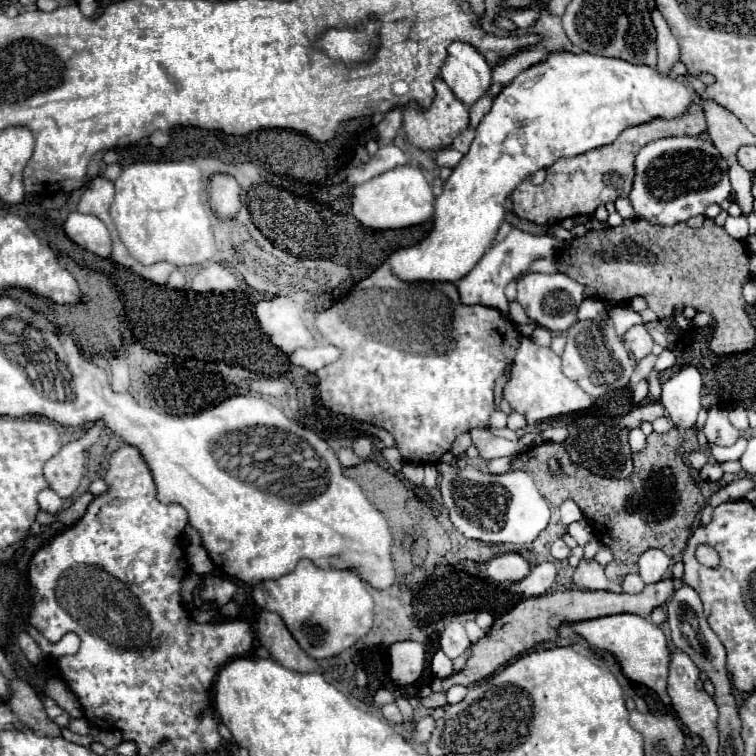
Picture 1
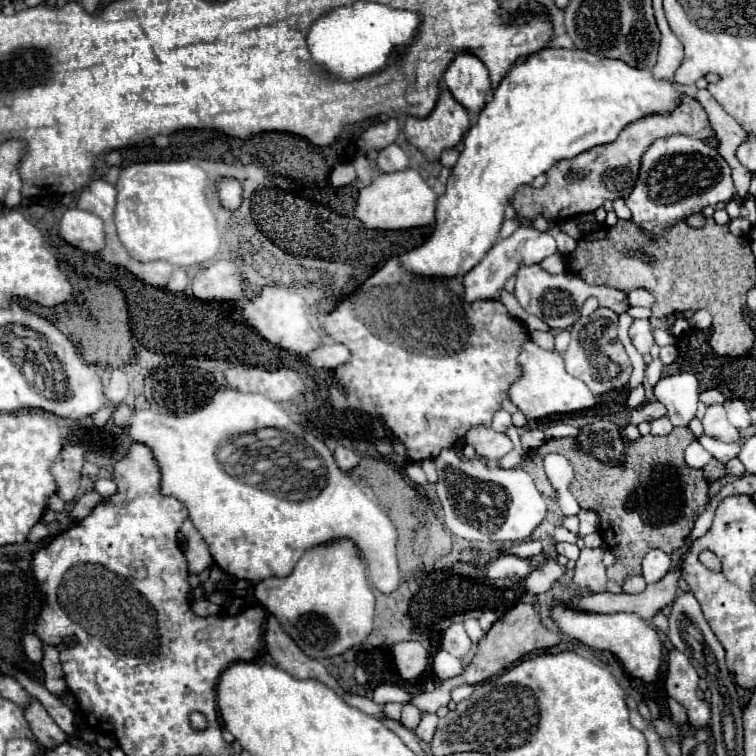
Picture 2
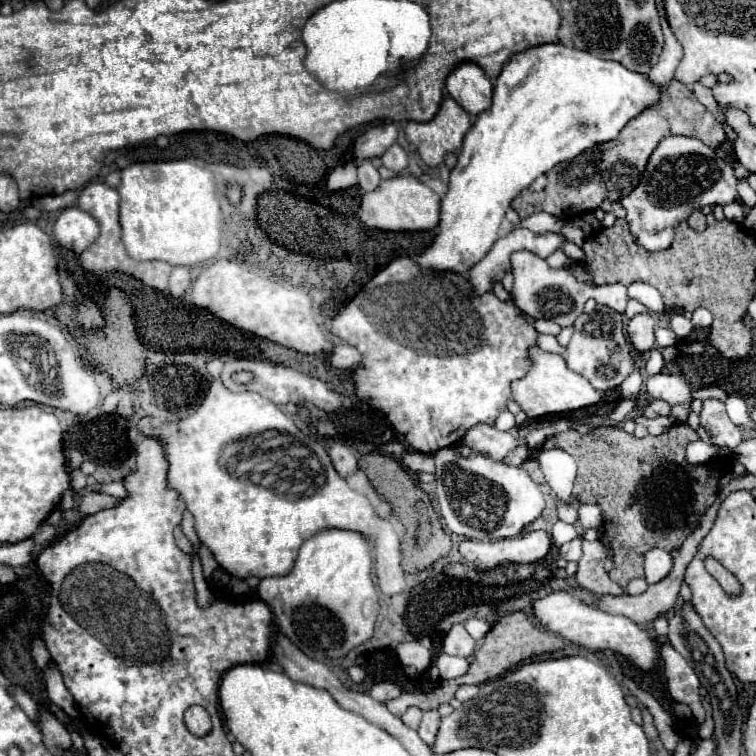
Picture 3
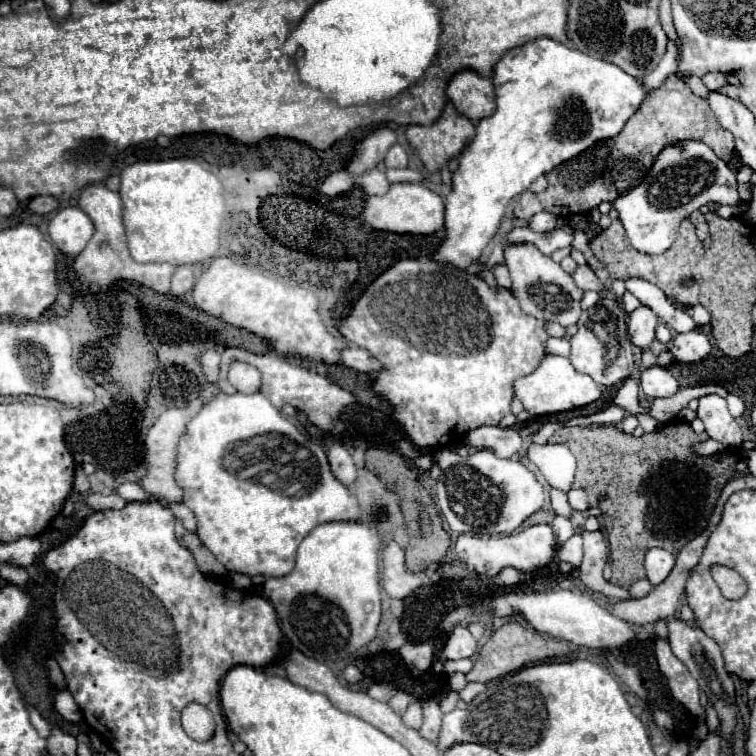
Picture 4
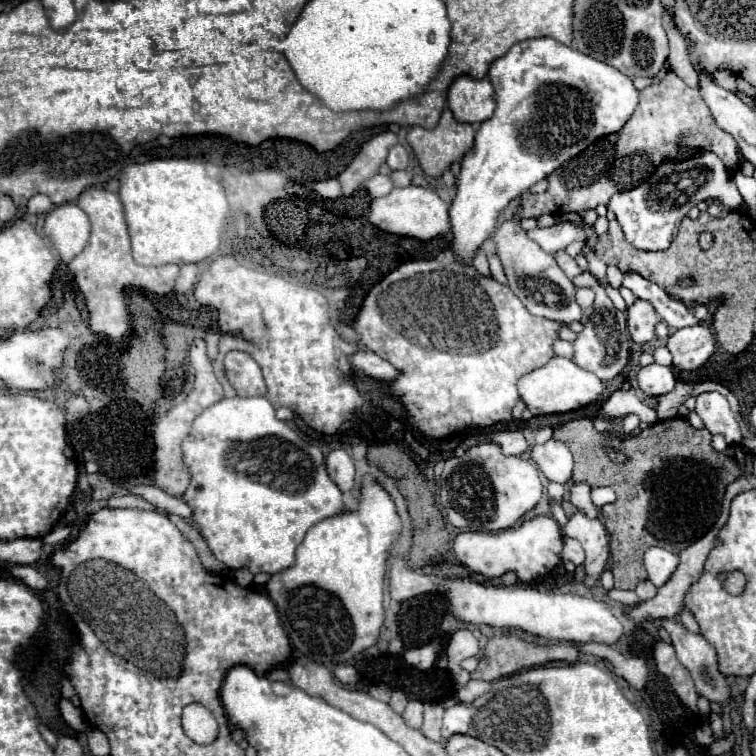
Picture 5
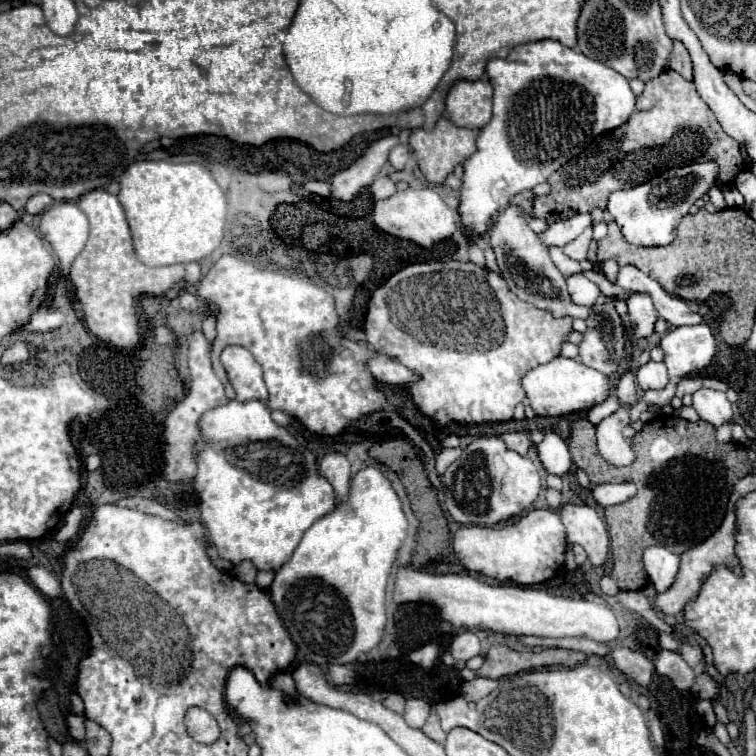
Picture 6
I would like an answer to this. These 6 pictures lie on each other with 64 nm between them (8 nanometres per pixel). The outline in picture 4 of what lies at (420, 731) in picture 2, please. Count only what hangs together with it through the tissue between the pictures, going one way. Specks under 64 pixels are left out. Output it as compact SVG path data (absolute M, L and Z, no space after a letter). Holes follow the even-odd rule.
M428 700L424 702L424 724L420 728L420 734L426 738L426 740L432 740L436 742L438 740L438 732L440 732L440 726L442 726L442 710L438 706L436 700Z

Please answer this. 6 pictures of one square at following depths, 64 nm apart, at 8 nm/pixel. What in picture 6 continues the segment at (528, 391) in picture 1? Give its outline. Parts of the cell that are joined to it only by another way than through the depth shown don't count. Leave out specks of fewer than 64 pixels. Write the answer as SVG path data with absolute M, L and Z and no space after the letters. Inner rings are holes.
M556 356L550 362L532 368L522 378L522 386L538 416L566 416L572 412L584 412L614 394L614 386L606 374L564 356Z

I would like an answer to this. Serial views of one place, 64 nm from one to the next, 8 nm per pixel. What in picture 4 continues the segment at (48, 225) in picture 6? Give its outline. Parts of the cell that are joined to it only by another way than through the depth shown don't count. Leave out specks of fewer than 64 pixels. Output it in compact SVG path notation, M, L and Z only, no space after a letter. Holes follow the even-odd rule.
M62 206L48 222L48 236L66 256L78 256L92 238L92 220L78 206Z

